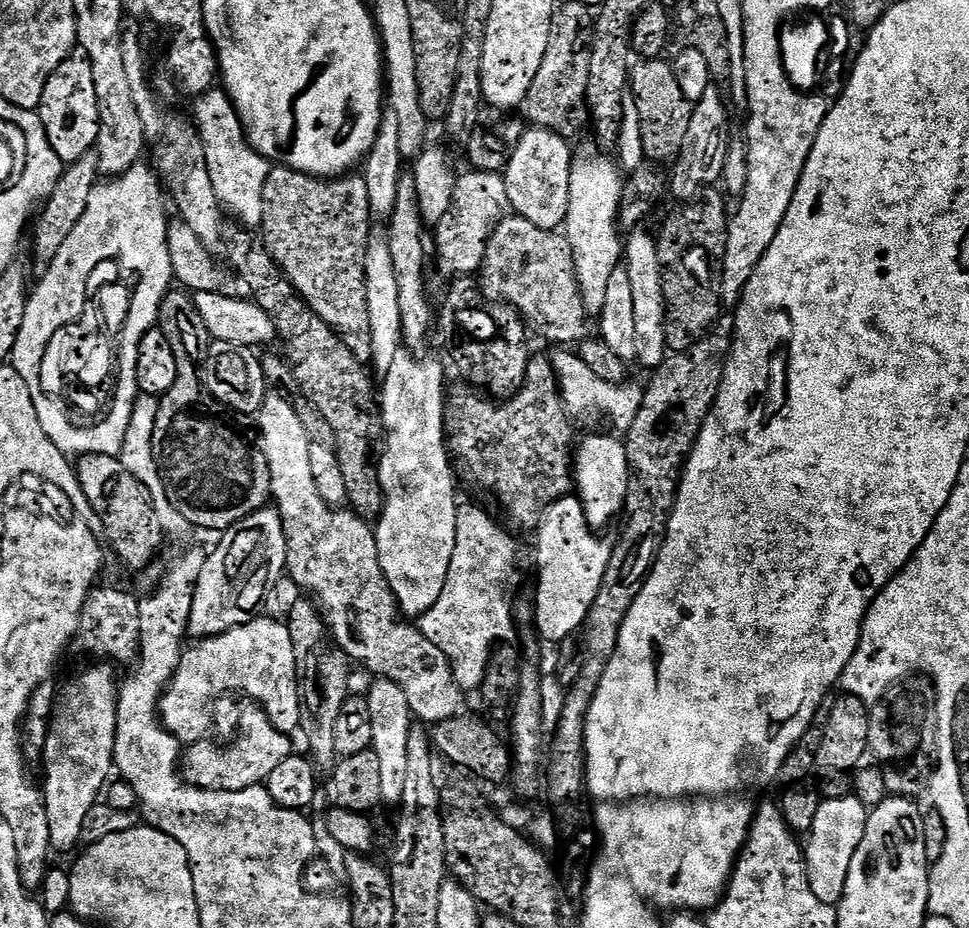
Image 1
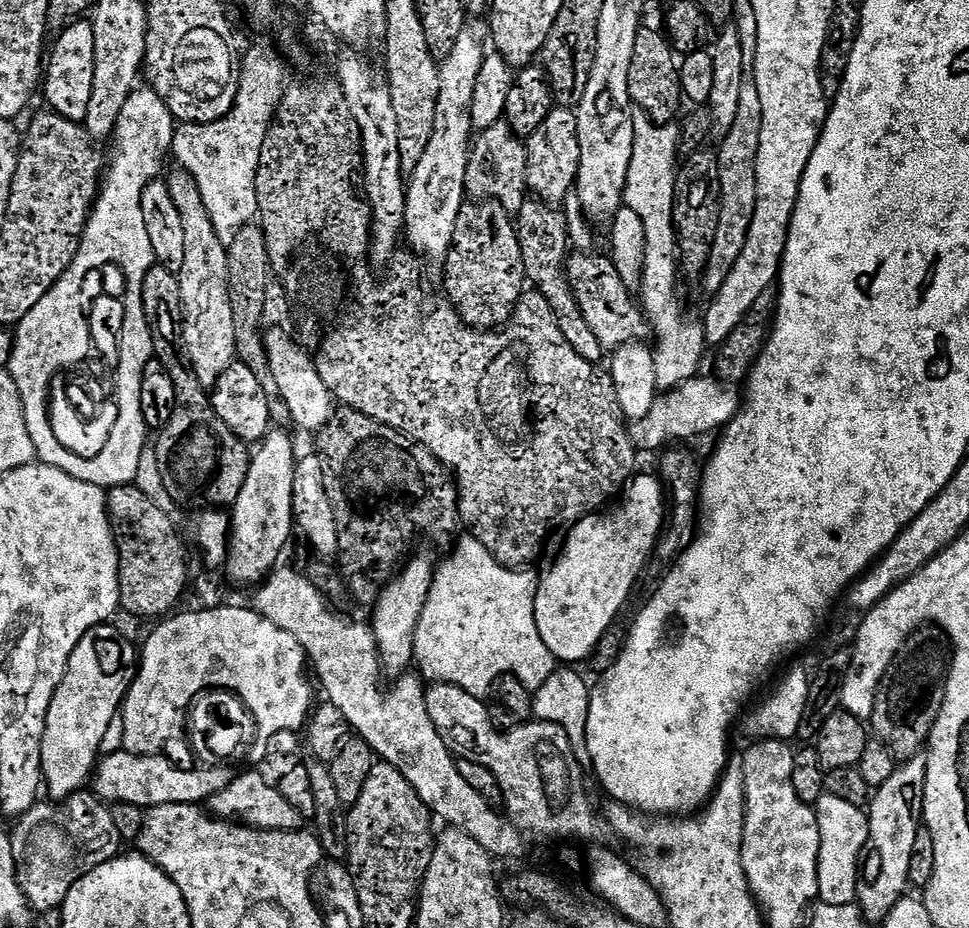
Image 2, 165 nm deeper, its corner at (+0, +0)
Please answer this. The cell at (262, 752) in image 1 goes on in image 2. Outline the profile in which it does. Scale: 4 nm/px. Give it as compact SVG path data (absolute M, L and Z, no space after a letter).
M119 751L109 756L104 756L97 763L94 773L95 795L109 805L114 804L133 804L145 810L166 806L167 804L194 804L205 803L210 796L226 788L235 778L235 771L230 768L215 770L204 766L198 766L196 770L179 768L172 760L167 760L167 755L159 754L155 756L133 756L131 752Z

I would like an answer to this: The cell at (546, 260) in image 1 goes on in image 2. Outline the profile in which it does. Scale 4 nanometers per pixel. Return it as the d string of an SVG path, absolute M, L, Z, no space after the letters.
M573 251L567 259L567 273L574 298L582 315L605 350L615 350L649 339L650 325L633 289L622 282L618 270L607 255L595 256L595 251Z

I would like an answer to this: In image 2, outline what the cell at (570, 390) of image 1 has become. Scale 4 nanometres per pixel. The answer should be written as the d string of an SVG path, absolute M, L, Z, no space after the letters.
M703 376L687 380L685 384L657 395L650 414L646 414L646 418L631 425L632 443L637 449L660 447L663 449L673 442L680 442L676 440L700 436L703 432L715 433L728 427L728 423L735 418L737 412L741 411L741 389L737 385L724 383L723 379L711 380L710 377Z

